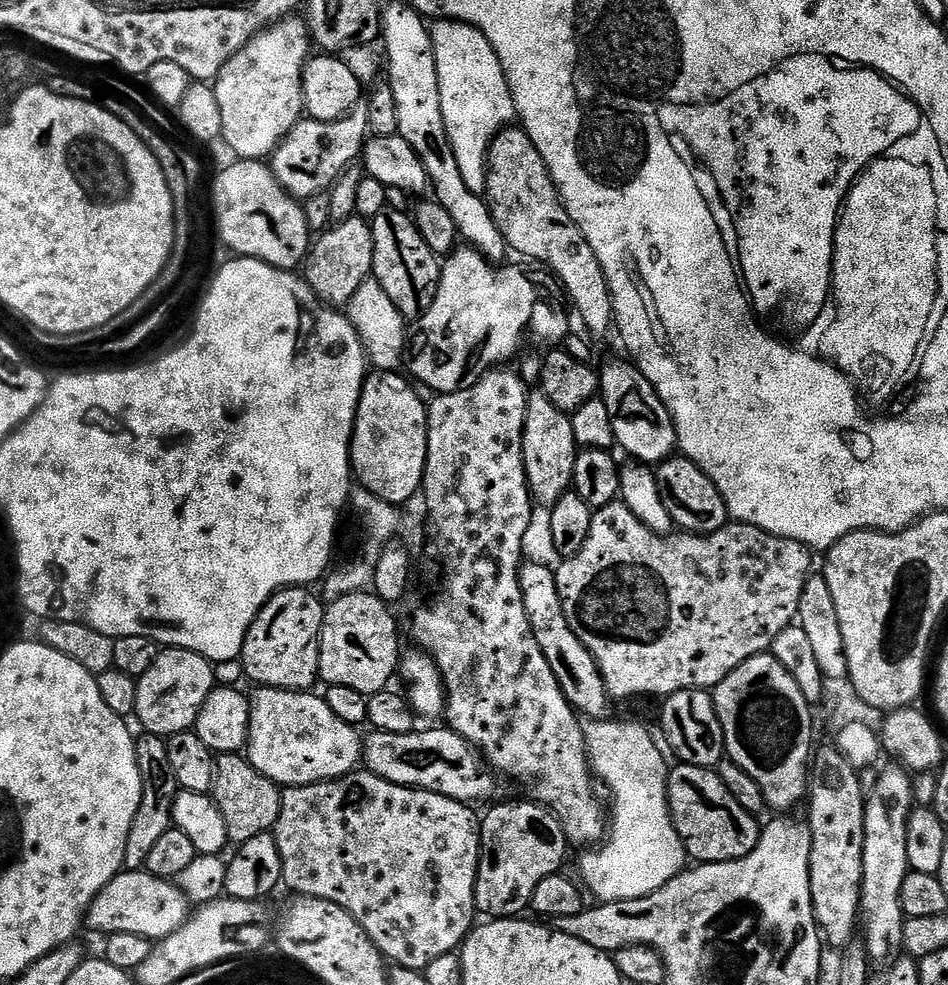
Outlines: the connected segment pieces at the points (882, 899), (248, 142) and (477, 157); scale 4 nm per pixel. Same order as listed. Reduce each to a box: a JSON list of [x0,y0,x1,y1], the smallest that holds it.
[[860,767,914,966],[214,15,310,161],[430,18,517,194]]

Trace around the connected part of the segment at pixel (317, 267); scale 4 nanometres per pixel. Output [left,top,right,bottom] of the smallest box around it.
[306,214,374,306]

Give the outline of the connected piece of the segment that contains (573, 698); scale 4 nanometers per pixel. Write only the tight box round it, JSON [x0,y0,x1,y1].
[520,563,610,718]

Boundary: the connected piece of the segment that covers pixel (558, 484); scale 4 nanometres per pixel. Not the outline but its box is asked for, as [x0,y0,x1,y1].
[524,390,578,506]

